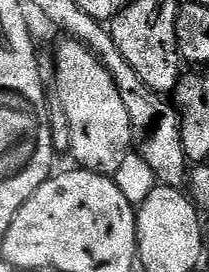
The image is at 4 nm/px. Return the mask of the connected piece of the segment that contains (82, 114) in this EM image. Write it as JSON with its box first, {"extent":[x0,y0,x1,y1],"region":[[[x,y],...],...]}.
{"extent":[55,39,133,174],"region":[[[63,39],[55,53],[55,93],[59,96],[56,97],[57,104],[65,107],[65,119],[69,119],[70,156],[75,157],[74,164],[90,169],[92,173],[115,174],[125,155],[133,151],[129,111],[125,111],[125,102],[121,100],[121,91],[117,91],[117,83],[113,83],[111,72],[80,41]]]}

